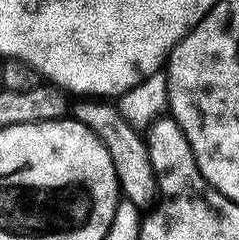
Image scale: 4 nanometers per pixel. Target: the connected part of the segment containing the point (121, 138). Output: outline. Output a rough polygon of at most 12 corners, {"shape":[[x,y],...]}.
{"shape":[[80,99],[75,120],[112,153],[123,200],[158,201],[147,144],[115,104]]}

